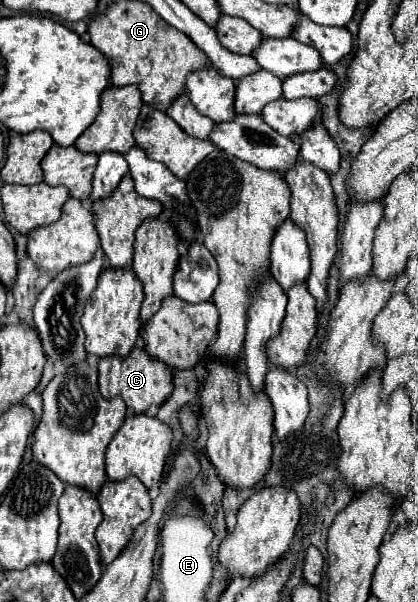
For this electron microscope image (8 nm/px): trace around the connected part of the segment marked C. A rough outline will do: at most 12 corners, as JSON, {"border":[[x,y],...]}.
{"border":[[143,349],[99,361],[99,391],[145,413],[173,375]]}

